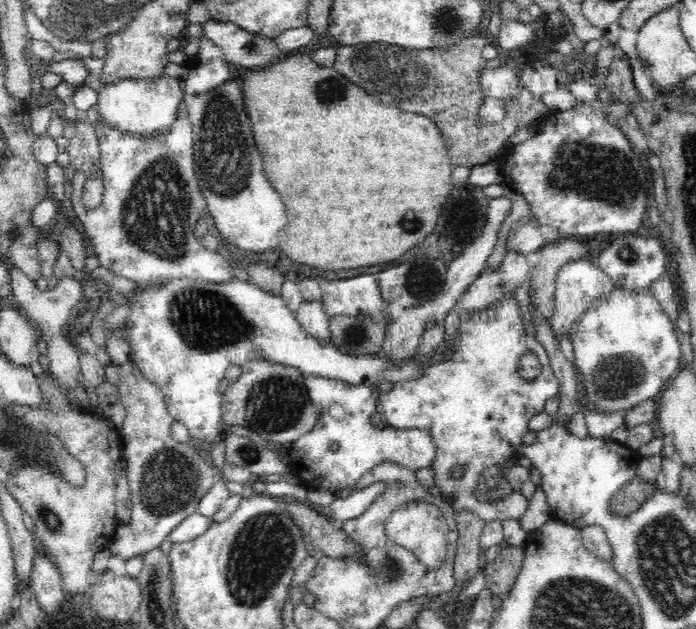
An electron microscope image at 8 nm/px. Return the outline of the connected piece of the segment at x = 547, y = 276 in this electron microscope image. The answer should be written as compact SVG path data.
M561 237L559 240L546 244L538 252L540 262L532 270L530 280L530 303L536 307L542 319L550 320L553 316L554 293L556 278L564 266L570 262L584 259L590 248L584 242Z

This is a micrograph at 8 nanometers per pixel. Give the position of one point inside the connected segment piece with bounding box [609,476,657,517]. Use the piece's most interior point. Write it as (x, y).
(629, 498)

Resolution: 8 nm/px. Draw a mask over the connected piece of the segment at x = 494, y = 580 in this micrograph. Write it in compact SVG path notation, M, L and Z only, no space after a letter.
M507 545L497 559L484 567L486 587L492 594L505 599L516 582L525 558L525 548Z

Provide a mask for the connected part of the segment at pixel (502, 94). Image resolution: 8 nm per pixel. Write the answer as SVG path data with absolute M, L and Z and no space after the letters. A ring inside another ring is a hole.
M503 64L497 68L483 68L478 72L478 84L486 97L508 100L519 97L518 76Z

